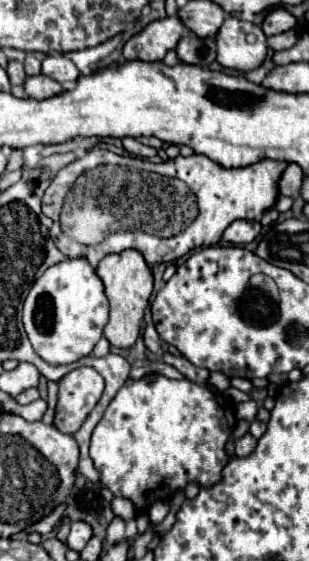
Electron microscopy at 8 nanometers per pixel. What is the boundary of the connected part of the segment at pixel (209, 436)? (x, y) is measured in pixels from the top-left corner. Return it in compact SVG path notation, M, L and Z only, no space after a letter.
M146 373L142 379L128 379L120 393L116 393L92 433L90 457L100 473L100 481L112 491L114 497L132 501L136 511L150 511L158 495L174 495L188 483L196 483L198 487L216 485L224 465L230 461L226 445L232 441L234 427L236 405L222 393L188 379L174 381L160 373Z

